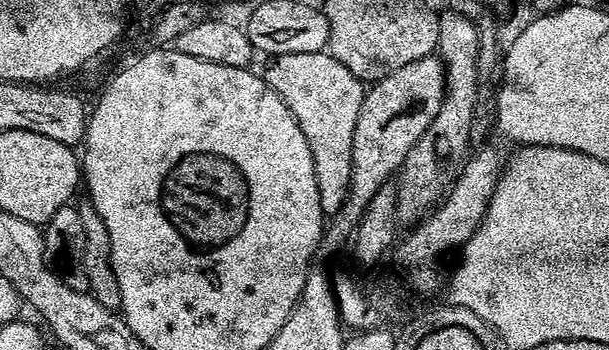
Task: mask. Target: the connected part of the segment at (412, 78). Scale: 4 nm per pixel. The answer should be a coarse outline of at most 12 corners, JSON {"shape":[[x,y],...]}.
{"shape":[[437,54],[369,84],[344,205],[322,229],[334,255],[376,189],[440,113]]}

